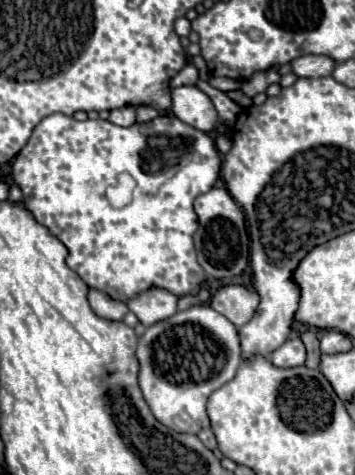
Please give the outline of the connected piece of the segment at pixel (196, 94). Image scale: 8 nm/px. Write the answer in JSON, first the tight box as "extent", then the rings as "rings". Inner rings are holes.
{"extent":[172,86,218,132],"rings":[[[180,86],[172,90],[172,112],[190,126],[210,132],[218,122],[212,100],[198,86]]]}

